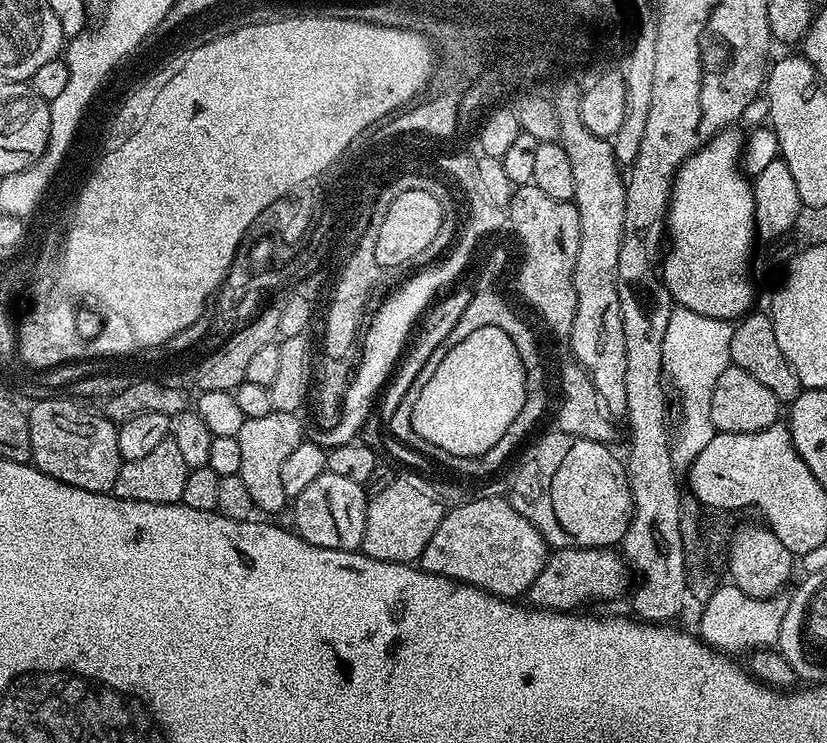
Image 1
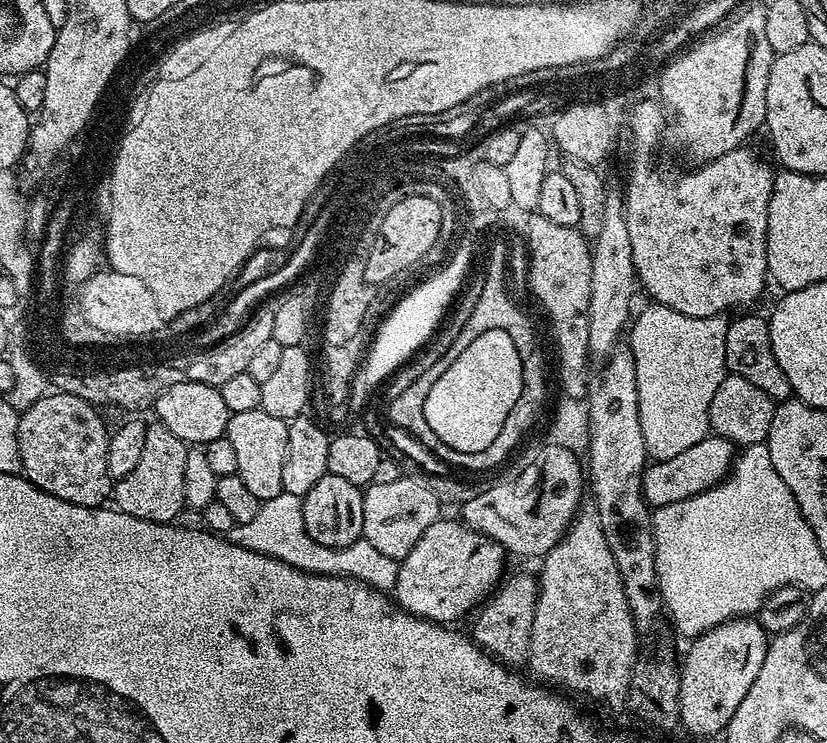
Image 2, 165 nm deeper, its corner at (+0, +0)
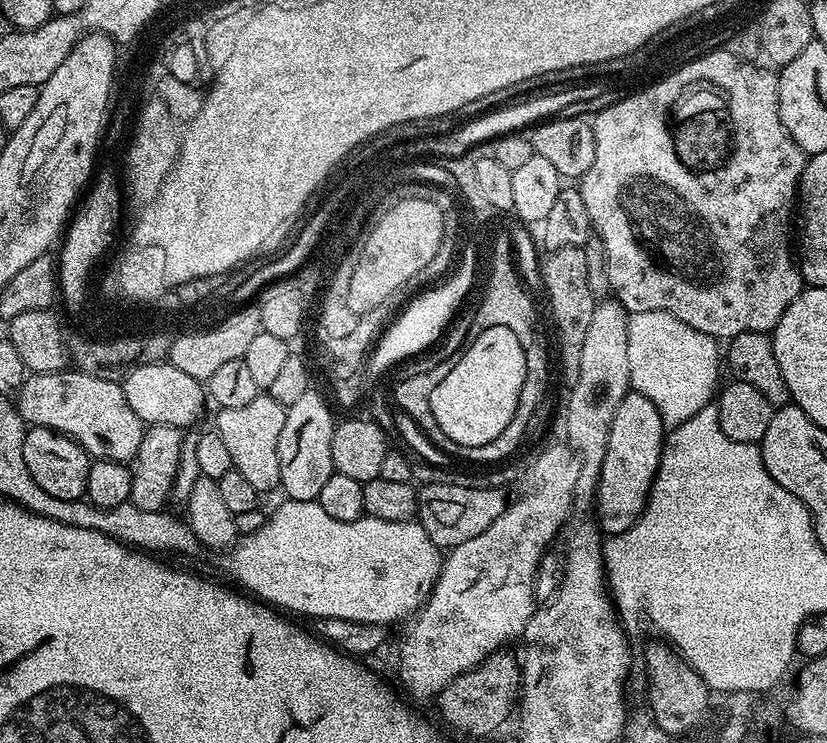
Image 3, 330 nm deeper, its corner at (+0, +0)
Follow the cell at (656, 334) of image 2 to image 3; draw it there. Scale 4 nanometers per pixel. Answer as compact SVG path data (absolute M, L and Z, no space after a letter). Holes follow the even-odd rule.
M633 312L628 318L626 334L626 362L628 363L628 383L640 392L658 410L665 425L675 426L693 418L703 407L711 405L718 392L716 379L722 372L722 348L715 336L707 336L674 318L669 312Z

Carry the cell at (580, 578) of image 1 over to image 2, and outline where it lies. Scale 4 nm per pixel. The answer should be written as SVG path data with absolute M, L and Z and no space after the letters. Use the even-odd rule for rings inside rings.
M520 572L517 576L510 576L503 581L504 586L502 584L497 587L475 613L476 621L472 624L470 635L489 656L495 656L501 664L520 666L528 659L530 634L534 630L534 610L540 586L535 575L527 576L526 573Z

